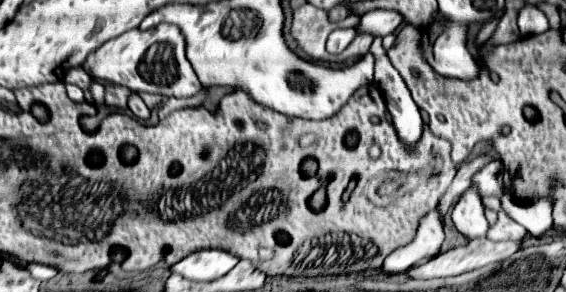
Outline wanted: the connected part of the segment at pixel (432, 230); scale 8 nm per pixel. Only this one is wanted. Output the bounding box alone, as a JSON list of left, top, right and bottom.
[382,208,444,274]

